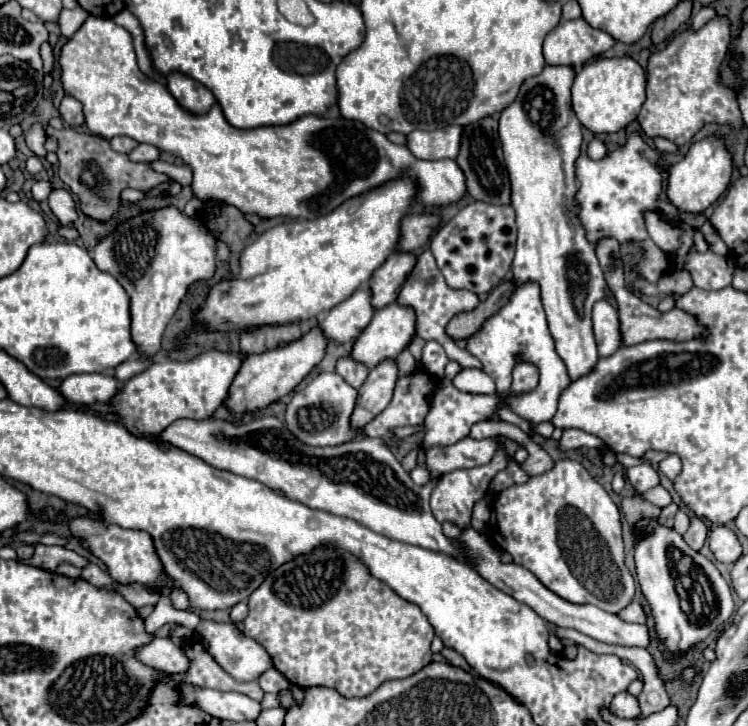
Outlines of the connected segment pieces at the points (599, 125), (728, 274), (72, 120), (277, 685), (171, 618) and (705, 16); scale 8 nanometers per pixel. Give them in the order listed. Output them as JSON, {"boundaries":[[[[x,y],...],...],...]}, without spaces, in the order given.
{"boundaries":[[[[598,58],[576,74],[572,86],[572,108],[578,120],[592,132],[618,132],[626,128],[632,120],[636,120],[642,104],[646,100],[646,74],[642,66],[630,58]]],[[[690,250],[682,270],[690,272],[694,286],[702,290],[720,290],[732,284],[732,260],[706,250],[704,254]]],[[[66,96],[60,104],[60,114],[62,114],[62,120],[66,126],[82,126],[84,124],[84,112],[82,112],[82,104],[72,98],[72,96]]],[[[268,668],[266,672],[262,672],[258,684],[264,692],[284,692],[290,688],[290,682],[276,668]]],[[[164,590],[164,592],[160,594],[160,600],[158,600],[158,604],[154,606],[152,614],[146,618],[146,630],[156,632],[156,630],[160,630],[164,624],[178,626],[180,622],[178,622],[178,616],[176,616],[176,614],[178,614],[178,612],[172,608],[170,594],[168,594],[168,590]]],[[[702,6],[702,10],[694,16],[694,24],[692,30],[700,30],[708,20],[712,20],[716,16],[716,10],[712,6]]]]}

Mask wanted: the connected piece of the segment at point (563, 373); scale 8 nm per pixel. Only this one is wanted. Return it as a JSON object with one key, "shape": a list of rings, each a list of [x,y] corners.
{"shape":[[[538,282],[520,284],[510,296],[510,300],[496,314],[486,318],[482,328],[466,340],[466,350],[482,362],[484,372],[496,382],[496,390],[500,394],[506,394],[510,390],[512,370],[520,360],[528,360],[530,364],[536,364],[540,370],[540,384],[530,394],[514,398],[510,402],[510,408],[518,416],[536,422],[546,422],[554,416],[554,410],[558,406],[558,394],[570,384],[570,376],[566,364],[556,354],[554,338],[550,336],[546,314],[542,308]]]}

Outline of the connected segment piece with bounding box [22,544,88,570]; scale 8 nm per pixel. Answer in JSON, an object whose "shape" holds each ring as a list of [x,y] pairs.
{"shape":[[[34,544],[34,556],[30,560],[22,560],[24,564],[30,566],[38,566],[38,568],[46,568],[46,570],[56,570],[56,566],[60,562],[70,562],[78,568],[84,568],[88,562],[78,556],[72,550],[66,550],[62,546],[42,546],[42,544]]]}

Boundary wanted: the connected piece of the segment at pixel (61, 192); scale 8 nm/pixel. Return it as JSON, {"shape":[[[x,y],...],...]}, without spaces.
{"shape":[[[54,188],[50,192],[50,208],[54,212],[54,216],[64,224],[72,224],[76,218],[78,218],[78,210],[76,210],[76,202],[72,198],[72,194],[66,190],[66,188]]]}

